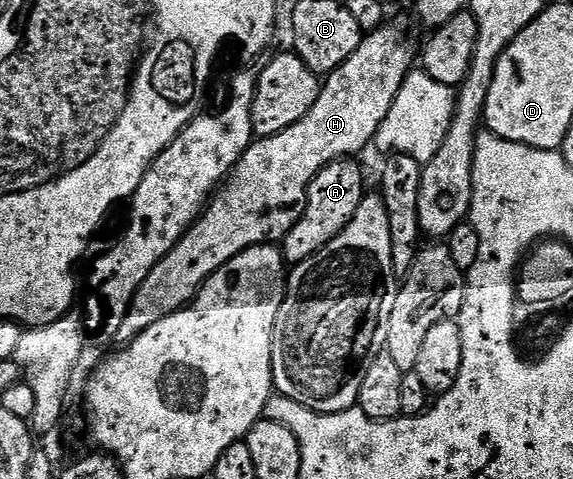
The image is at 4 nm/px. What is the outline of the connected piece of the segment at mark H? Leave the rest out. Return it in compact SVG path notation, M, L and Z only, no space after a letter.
M387 22L381 28L377 28L374 32L367 32L362 37L360 46L352 54L352 58L348 58L348 62L344 62L336 71L329 73L325 77L324 83L321 85L318 97L316 98L316 106L312 106L312 110L308 110L308 114L304 114L304 118L300 118L300 122L296 122L292 126L288 126L288 130L284 130L275 136L264 136L255 139L248 151L242 155L240 162L235 166L232 175L229 177L228 183L221 189L218 195L209 201L208 207L203 211L200 219L195 223L194 227L182 237L182 241L178 243L171 252L161 260L152 270L152 274L148 274L148 278L144 278L144 282L140 286L140 290L136 290L136 294L130 303L128 314L124 314L124 322L120 322L120 330L118 331L116 340L119 345L125 346L132 343L136 337L144 330L148 330L148 326L152 326L156 322L160 322L160 318L164 318L168 314L178 312L186 307L198 292L202 289L206 279L210 277L216 270L220 270L220 266L224 266L232 258L236 258L236 254L240 254L244 250L248 250L254 244L269 244L271 242L281 241L292 230L292 226L299 218L302 217L303 205L306 202L306 192L310 188L312 178L316 178L316 174L320 174L320 170L324 170L324 166L328 166L337 160L345 160L347 158L357 157L361 148L370 148L375 134L380 130L380 122L384 122L384 118L388 118L388 110L392 110L392 102L396 98L396 94L400 90L400 86L404 82L404 78L415 67L416 52L410 49L410 44L406 41L406 36L397 28L393 22Z

